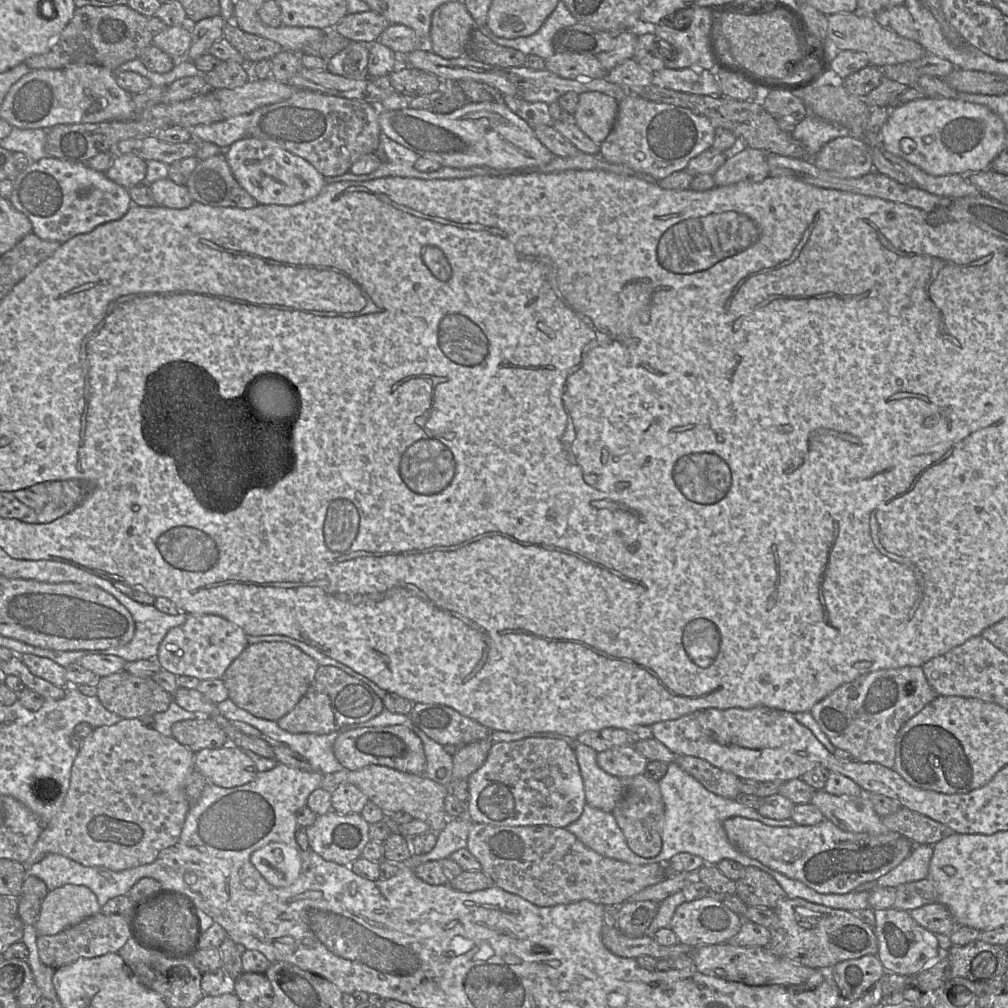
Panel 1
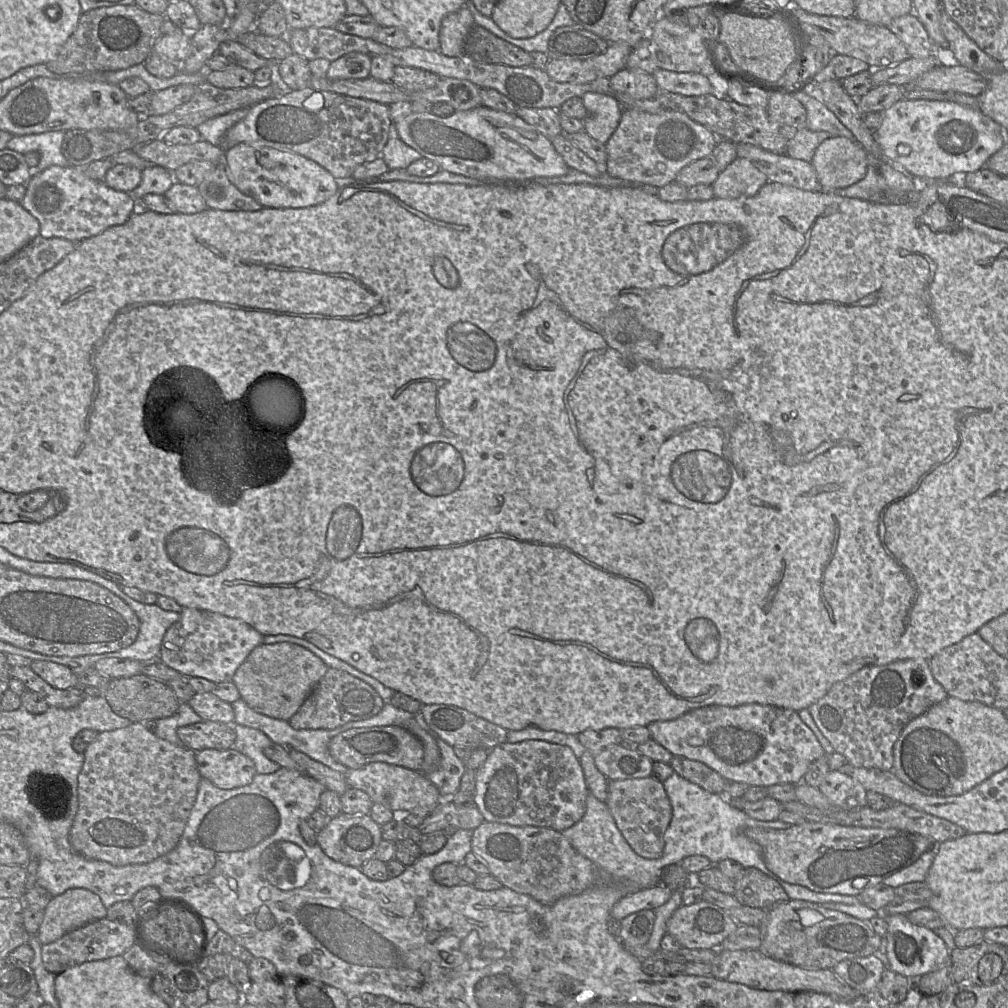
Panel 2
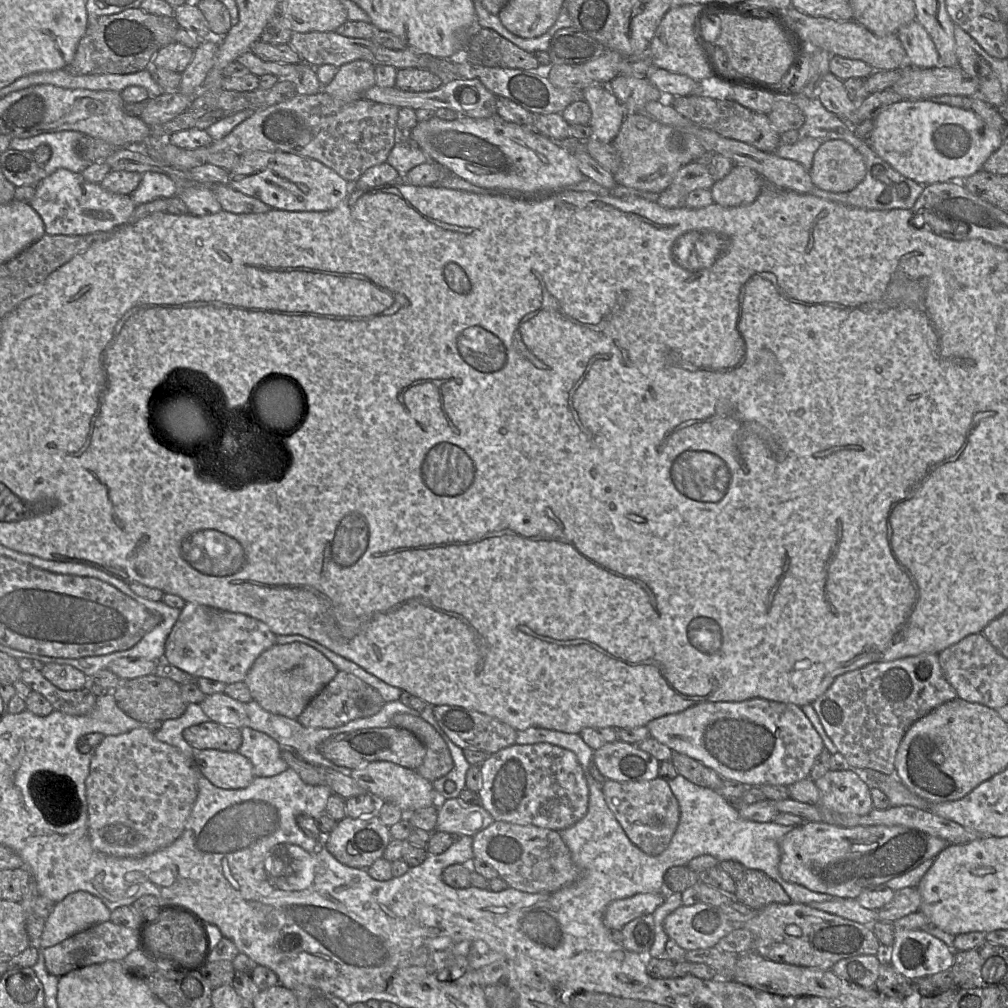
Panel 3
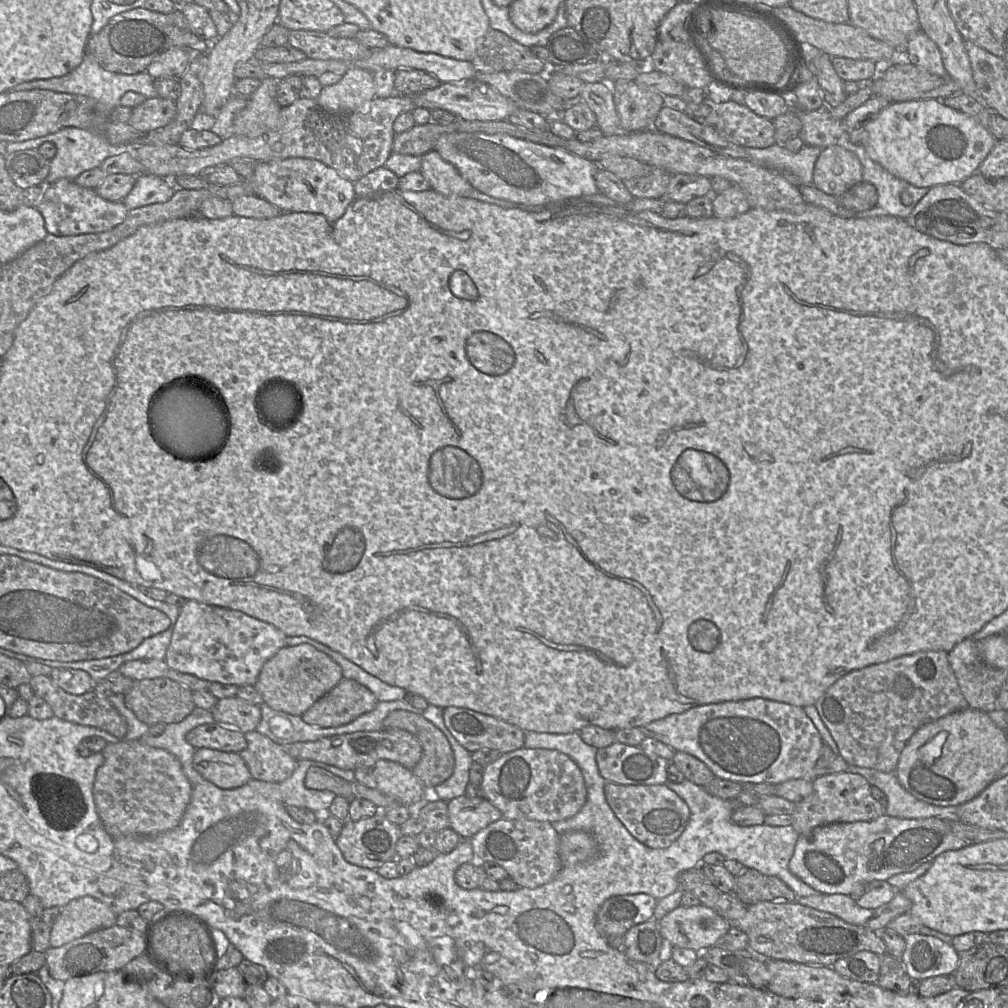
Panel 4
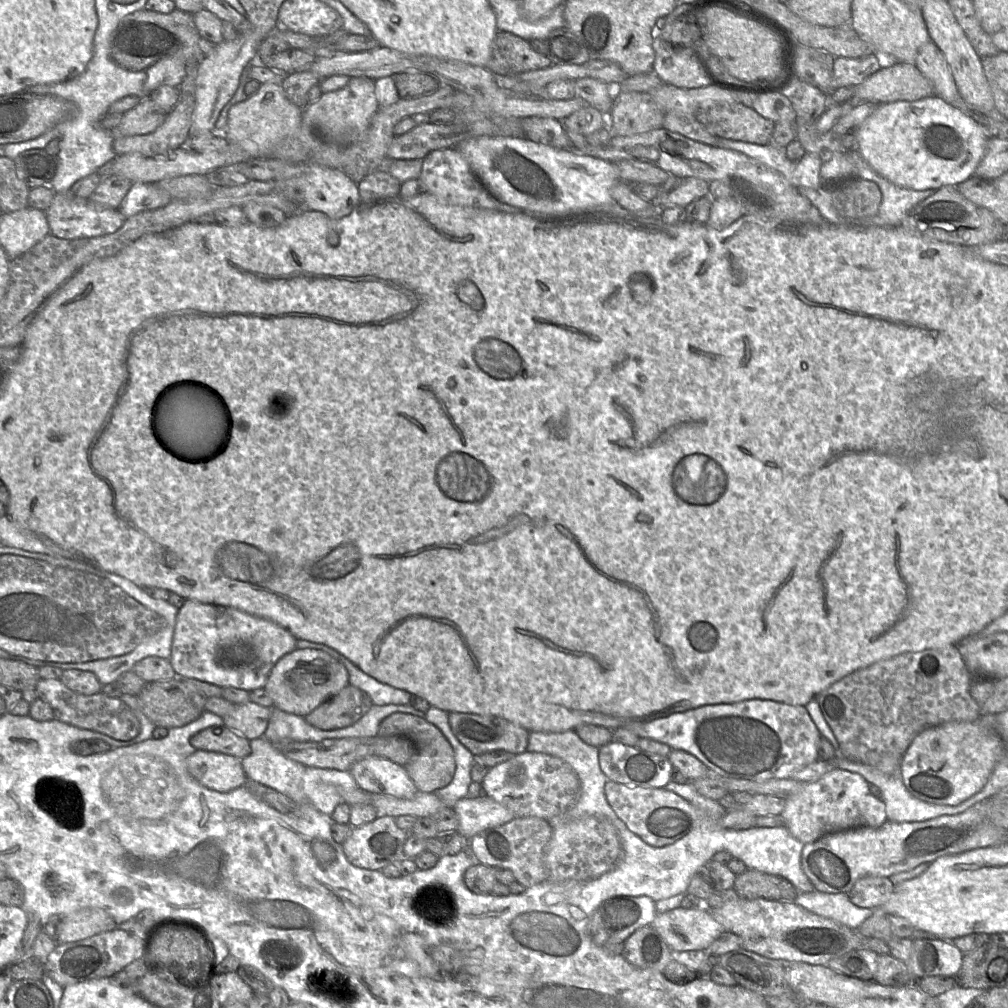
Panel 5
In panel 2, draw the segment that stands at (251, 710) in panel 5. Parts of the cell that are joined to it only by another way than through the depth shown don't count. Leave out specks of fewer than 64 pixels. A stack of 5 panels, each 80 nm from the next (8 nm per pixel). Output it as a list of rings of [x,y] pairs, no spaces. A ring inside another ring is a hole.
[[[212,692],[195,693],[187,703],[202,720],[221,722],[227,725],[236,724],[231,703],[222,701]]]

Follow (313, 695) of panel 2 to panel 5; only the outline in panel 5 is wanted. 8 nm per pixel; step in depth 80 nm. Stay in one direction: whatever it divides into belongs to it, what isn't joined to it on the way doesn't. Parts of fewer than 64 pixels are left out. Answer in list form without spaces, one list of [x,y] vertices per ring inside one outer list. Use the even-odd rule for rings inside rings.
[[[349,684],[304,719],[315,728],[337,730],[355,724],[372,706],[373,702],[366,692]]]

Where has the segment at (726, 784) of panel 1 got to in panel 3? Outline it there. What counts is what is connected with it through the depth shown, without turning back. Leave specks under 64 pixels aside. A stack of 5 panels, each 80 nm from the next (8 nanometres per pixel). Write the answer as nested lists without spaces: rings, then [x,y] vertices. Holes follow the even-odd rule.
[[[673,753],[671,762],[678,774],[698,786],[718,790],[724,780],[713,769],[685,754]]]

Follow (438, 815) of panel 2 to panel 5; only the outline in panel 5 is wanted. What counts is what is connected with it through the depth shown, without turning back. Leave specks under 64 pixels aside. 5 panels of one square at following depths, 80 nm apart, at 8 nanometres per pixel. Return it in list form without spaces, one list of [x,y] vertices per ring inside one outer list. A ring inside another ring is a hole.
[[[487,795],[476,799],[462,798],[452,808],[459,820],[457,831],[468,839],[515,818],[513,812]]]

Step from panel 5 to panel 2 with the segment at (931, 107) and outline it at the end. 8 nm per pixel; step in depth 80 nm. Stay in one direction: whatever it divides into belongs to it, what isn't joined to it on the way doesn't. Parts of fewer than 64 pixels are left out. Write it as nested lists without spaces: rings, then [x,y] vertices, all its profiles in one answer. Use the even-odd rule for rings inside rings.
[[[902,98],[883,111],[882,124],[875,138],[885,160],[903,170],[919,182],[961,179],[965,174],[982,169],[989,157],[1005,142],[1002,126],[980,109],[953,101],[908,100]]]

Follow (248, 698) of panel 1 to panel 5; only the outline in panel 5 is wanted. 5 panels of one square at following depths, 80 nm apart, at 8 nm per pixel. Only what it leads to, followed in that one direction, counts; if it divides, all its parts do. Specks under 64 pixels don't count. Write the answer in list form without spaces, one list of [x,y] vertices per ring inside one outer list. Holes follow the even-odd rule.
[[[302,648],[279,659],[263,689],[272,699],[274,708],[305,717],[348,685],[348,671],[341,662],[319,649]]]

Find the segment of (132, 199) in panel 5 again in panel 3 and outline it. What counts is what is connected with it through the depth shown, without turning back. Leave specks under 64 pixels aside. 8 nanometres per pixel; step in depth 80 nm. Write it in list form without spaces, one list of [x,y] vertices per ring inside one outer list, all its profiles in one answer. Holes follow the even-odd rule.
[[[145,172],[141,182],[131,197],[136,205],[152,202],[158,198],[172,198],[179,189],[173,180],[164,173]]]

